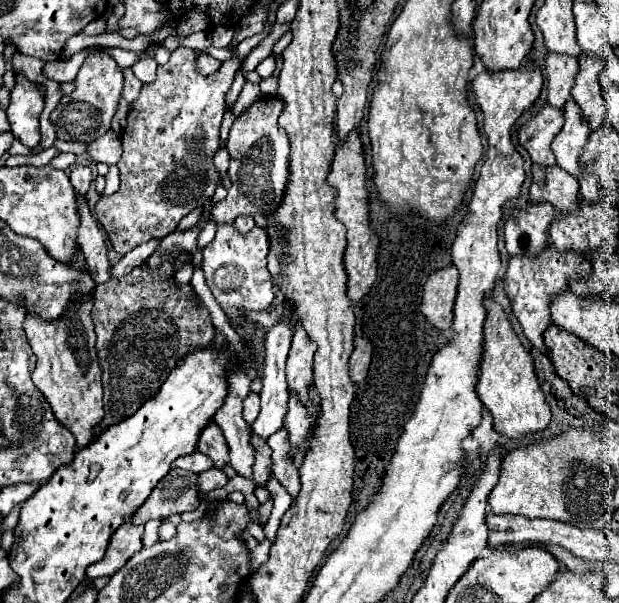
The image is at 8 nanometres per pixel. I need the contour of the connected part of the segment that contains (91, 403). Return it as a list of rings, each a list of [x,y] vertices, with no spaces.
[[[81,301],[77,309],[69,309],[69,313],[65,313],[65,317],[55,323],[41,321],[41,317],[31,317],[27,313],[23,325],[27,341],[37,355],[37,365],[31,379],[35,387],[45,395],[57,421],[73,433],[77,449],[87,447],[95,439],[93,429],[103,419],[101,367],[97,361],[91,307],[91,301]]]

